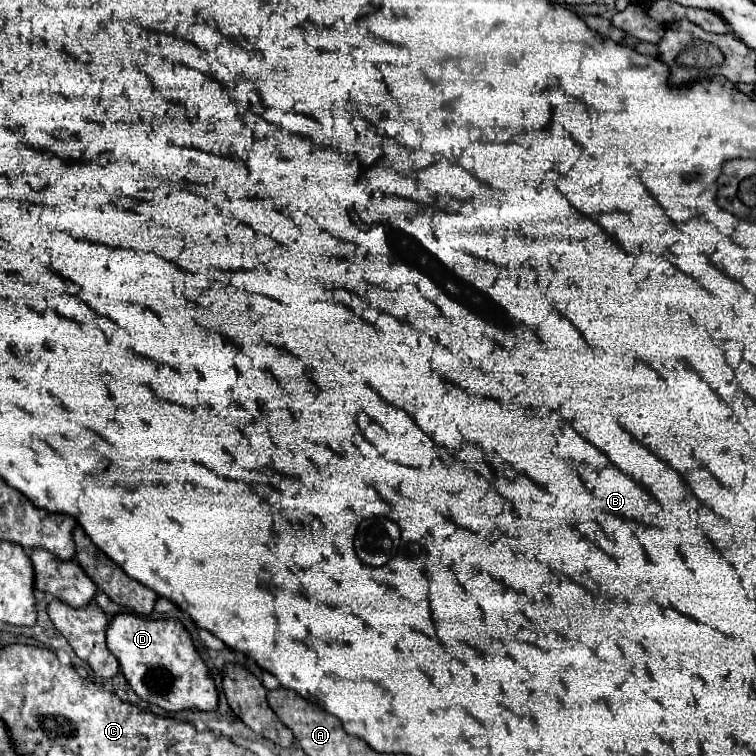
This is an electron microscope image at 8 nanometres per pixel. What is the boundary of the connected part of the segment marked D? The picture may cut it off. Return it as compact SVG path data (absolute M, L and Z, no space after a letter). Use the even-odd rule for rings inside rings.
M132 613L116 615L106 629L108 649L116 655L120 671L132 691L146 703L166 711L214 711L218 691L206 663L198 655L190 633L178 619L146 619Z

